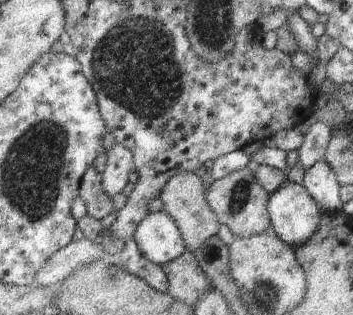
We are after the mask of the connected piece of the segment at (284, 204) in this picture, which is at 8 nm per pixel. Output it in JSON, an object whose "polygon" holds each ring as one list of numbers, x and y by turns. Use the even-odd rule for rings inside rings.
{"polygon":[[289,180,271,194,268,210,272,228,294,247,305,245,317,233,323,212,303,184]]}

